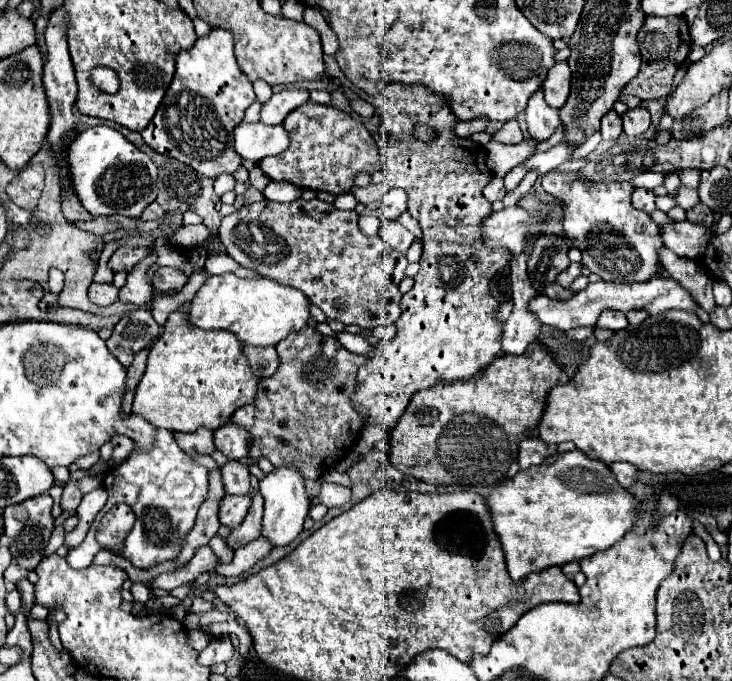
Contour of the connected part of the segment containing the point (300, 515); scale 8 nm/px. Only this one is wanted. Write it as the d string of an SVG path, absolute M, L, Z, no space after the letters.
M279 466L259 482L259 492L265 498L265 514L261 520L261 536L271 542L273 548L291 544L303 530L303 522L309 514L309 496L305 492L305 478L295 466Z

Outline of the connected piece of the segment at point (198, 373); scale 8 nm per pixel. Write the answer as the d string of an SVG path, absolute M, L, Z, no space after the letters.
M173 312L163 326L163 334L149 350L145 374L135 390L133 414L149 420L155 428L167 428L171 432L195 432L197 428L217 430L227 424L237 408L255 400L257 390L257 376L251 372L241 348L243 344L235 334L225 330L201 330L191 326L185 314Z

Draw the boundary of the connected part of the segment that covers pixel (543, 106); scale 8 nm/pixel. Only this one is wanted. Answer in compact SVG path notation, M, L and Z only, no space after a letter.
M535 92L527 104L525 110L525 122L527 122L527 132L535 140L547 140L557 128L559 128L559 110L547 106L543 92Z

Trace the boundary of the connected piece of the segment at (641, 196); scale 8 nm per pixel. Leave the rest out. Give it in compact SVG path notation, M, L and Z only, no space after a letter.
M635 188L635 192L633 192L633 208L643 210L647 214L655 212L657 210L657 206L655 206L655 194L645 190L645 188Z

